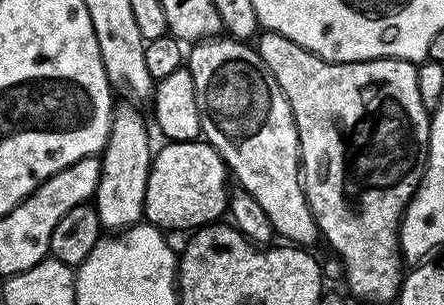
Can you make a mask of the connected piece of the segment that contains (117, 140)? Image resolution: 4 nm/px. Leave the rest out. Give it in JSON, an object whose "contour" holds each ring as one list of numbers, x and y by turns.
{"contour":[[123,105,120,109,118,106,111,114,109,139,99,157,101,179,93,198,99,224,104,230,122,231,144,220,145,187,149,183,152,156,153,145,151,149,151,137,142,115,131,105]]}

